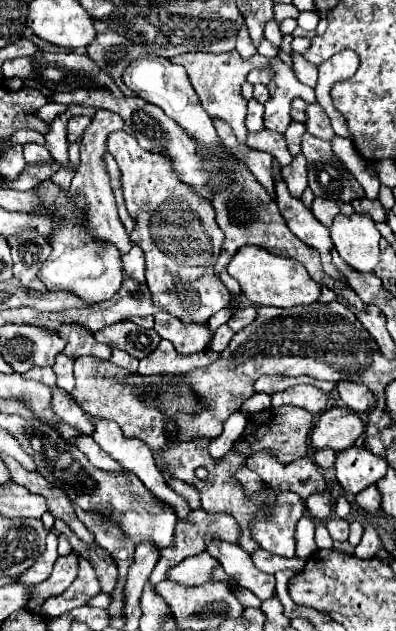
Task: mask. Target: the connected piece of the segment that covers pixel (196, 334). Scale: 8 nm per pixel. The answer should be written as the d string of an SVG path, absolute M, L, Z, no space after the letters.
M158 312L154 318L154 330L160 334L160 338L170 340L178 354L196 354L204 350L208 346L208 340L212 338L208 326L176 322L176 318L168 312Z

